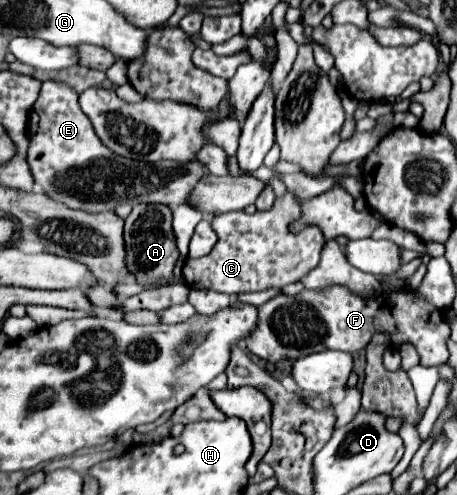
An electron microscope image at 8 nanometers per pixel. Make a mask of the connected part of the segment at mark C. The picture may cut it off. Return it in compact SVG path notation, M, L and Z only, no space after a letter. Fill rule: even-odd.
M286 194L268 212L224 212L210 218L210 226L218 234L218 242L210 254L202 258L188 258L182 276L190 288L214 290L224 294L258 292L268 288L284 288L290 282L300 280L320 262L320 250L324 236L318 228L306 228L300 234L290 234L288 224L300 216L298 200Z

